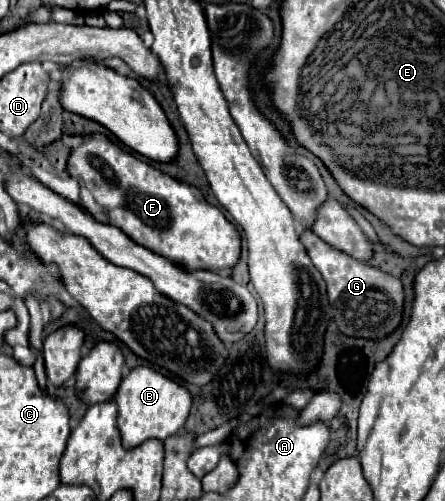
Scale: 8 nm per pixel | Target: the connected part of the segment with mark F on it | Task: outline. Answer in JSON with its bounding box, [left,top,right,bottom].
[69,136,241,272]

